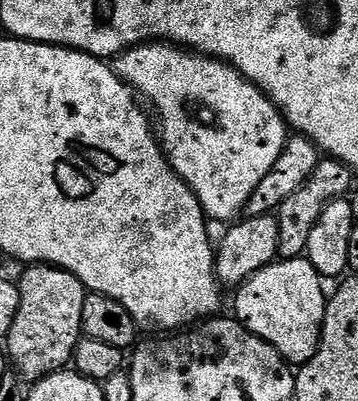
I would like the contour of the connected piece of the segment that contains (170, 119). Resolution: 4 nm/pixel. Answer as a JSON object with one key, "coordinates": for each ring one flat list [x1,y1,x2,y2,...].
{"coordinates":[[147,42,128,48,113,61,112,67,152,112,154,107,153,115,166,159,175,174,194,191,207,217,211,221,237,221,246,211,248,198,252,198,256,186,260,186,272,166,276,166,276,158,280,158,286,145,288,125,279,108,251,80,241,76,233,64,183,50,169,42]]}

